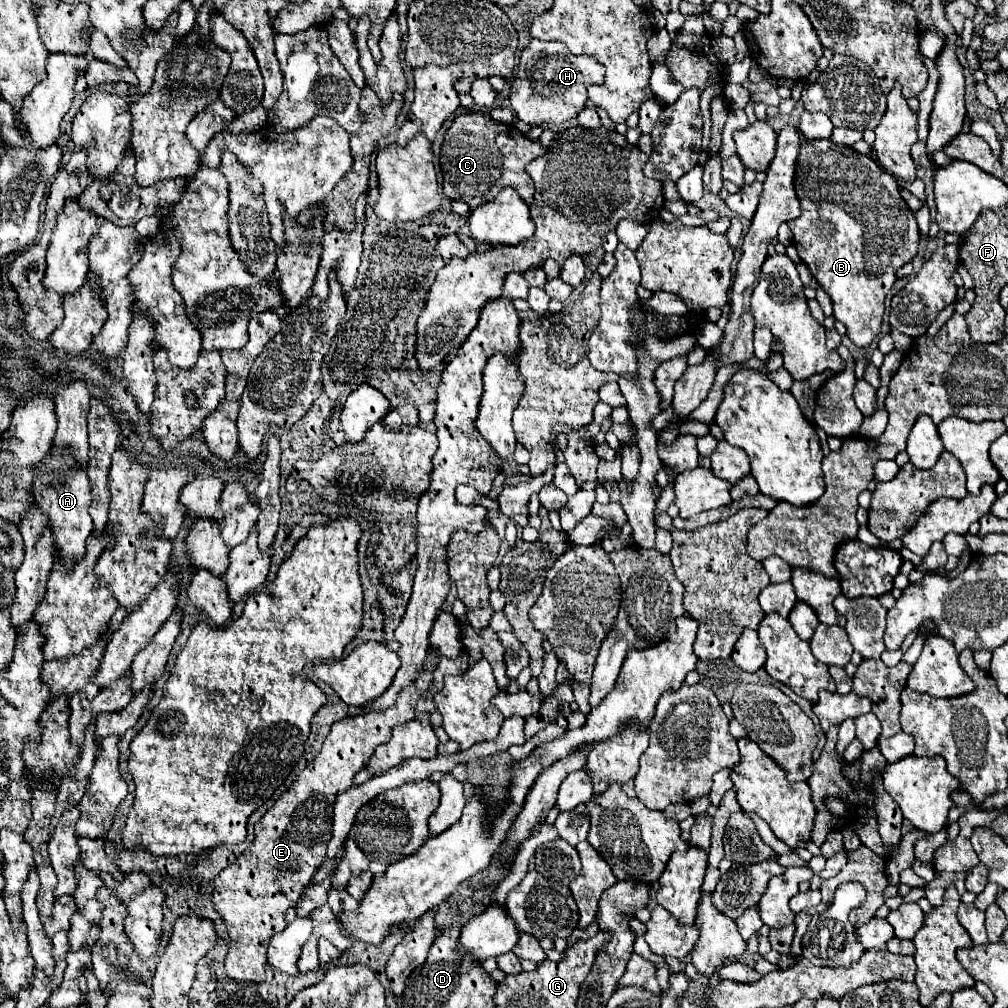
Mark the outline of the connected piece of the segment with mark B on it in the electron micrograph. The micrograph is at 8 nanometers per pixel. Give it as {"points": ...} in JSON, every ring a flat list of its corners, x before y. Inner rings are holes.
{"points":[[804,139,796,165,796,191,802,203,798,219,788,221,794,237,794,247,800,259,808,265,816,281,830,293,834,303,834,317,846,325,846,335,860,349,868,349,876,335,880,335,884,317,884,299,896,281,896,271,910,263,916,255,920,231,914,213,900,195,896,179,882,171,874,159,860,155,850,147,838,147,832,139]]}

